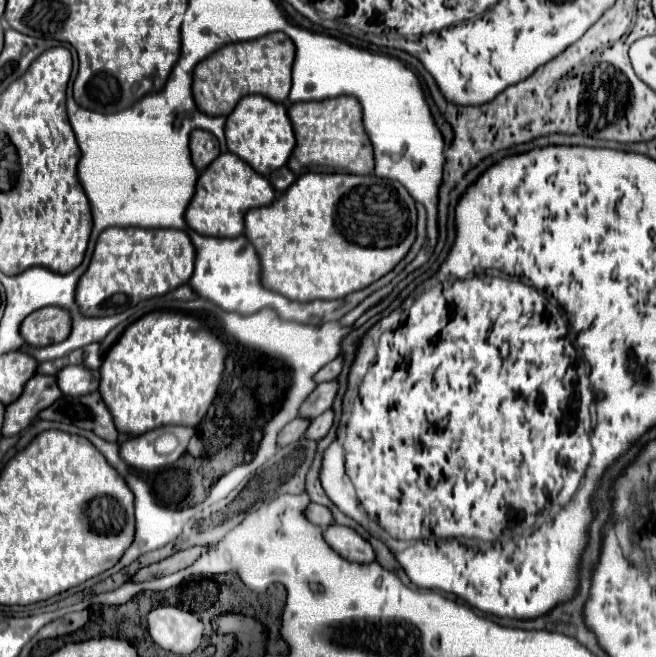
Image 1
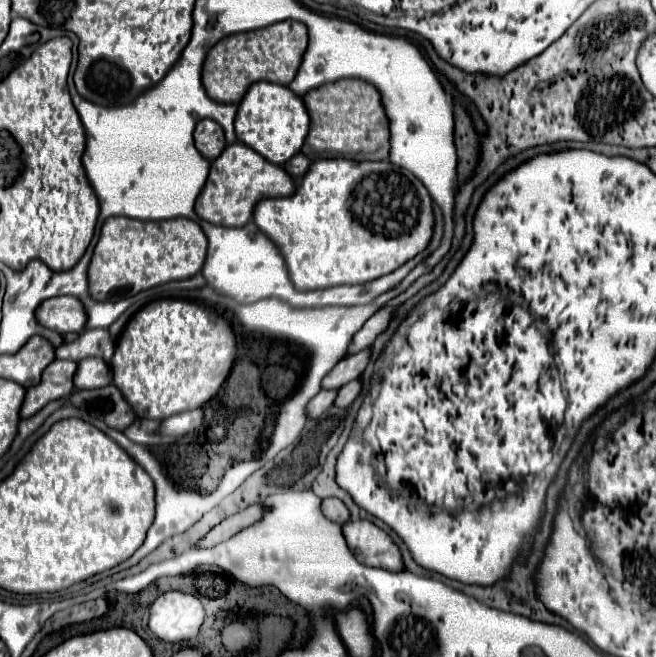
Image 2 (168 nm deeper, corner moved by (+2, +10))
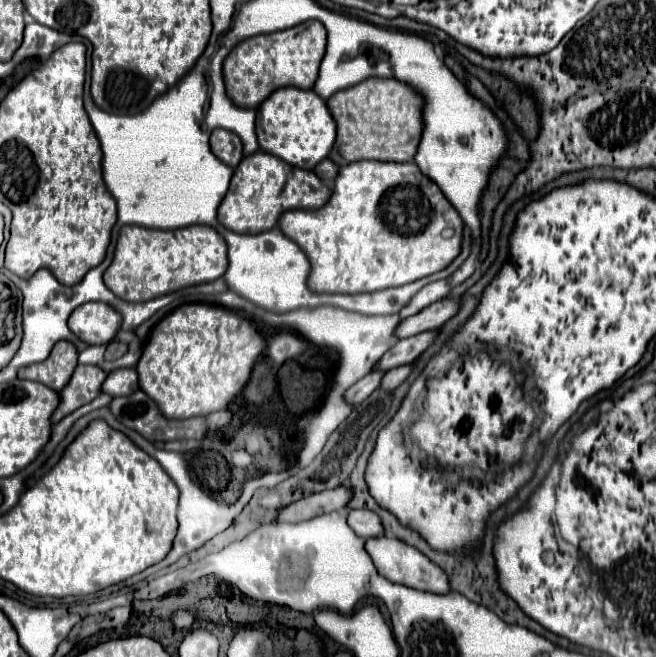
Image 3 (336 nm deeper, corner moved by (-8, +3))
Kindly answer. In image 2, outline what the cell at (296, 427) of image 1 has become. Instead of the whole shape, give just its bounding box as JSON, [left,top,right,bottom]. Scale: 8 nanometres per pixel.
[306,390,336,420]

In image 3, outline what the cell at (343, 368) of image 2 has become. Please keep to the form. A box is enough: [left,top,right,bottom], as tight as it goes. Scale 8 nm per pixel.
[376,331,440,369]

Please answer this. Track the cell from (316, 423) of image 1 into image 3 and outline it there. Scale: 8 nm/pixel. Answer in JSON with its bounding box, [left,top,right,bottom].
[382,363,414,389]

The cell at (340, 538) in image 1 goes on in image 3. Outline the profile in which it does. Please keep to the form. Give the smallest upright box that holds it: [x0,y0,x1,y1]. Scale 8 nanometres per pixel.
[366,537,450,593]

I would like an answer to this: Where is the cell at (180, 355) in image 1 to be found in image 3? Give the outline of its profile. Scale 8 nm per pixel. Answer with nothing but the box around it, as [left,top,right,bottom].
[136,303,264,419]

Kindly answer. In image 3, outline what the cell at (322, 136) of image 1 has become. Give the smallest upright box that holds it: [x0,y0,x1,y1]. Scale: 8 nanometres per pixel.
[328,79,422,165]

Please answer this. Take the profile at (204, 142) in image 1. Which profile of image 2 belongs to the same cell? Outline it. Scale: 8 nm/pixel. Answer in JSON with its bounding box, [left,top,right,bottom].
[194,120,226,160]

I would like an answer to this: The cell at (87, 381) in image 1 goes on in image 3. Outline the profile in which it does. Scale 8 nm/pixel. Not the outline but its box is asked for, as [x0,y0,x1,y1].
[102,369,140,397]

